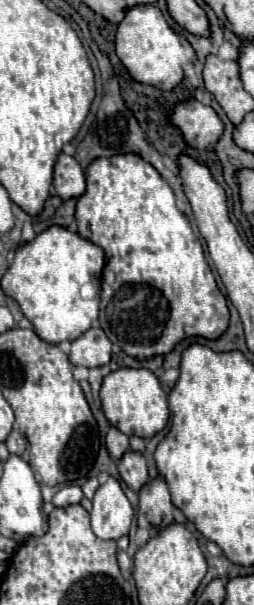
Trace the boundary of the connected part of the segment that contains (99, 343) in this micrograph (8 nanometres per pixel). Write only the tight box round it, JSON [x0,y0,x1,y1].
[69,328,111,368]

